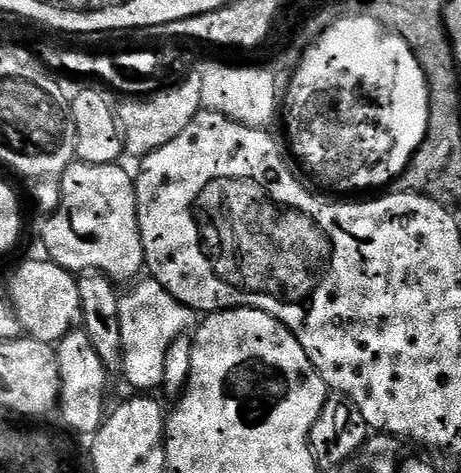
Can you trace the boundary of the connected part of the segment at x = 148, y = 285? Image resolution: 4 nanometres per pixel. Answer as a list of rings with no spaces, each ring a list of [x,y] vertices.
[[[138,279],[129,290],[126,296],[124,294],[119,299],[117,319],[121,335],[119,367],[125,371],[125,380],[133,390],[149,394],[154,391],[152,388],[157,390],[162,387],[169,346],[185,331],[188,333],[194,327],[195,313],[193,309],[171,298],[171,294],[167,294],[167,290],[163,290],[163,286],[159,286],[159,282],[155,279]]]

